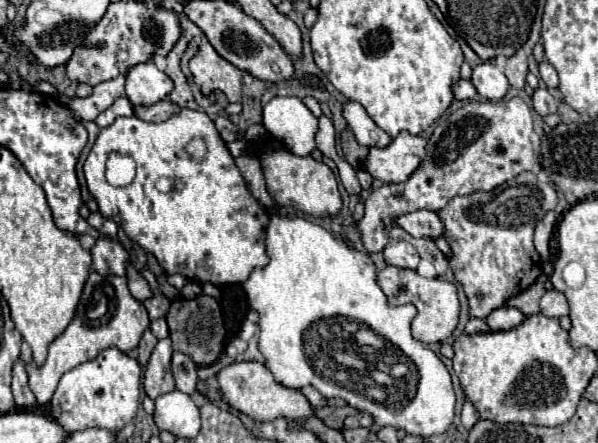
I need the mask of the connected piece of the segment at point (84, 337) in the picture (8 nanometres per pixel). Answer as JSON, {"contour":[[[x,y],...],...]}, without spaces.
{"contour":[[[91,271],[77,313],[69,327],[49,345],[47,361],[37,367],[33,361],[27,363],[28,384],[39,405],[47,405],[57,389],[57,383],[63,373],[81,365],[83,361],[91,361],[99,351],[117,345],[121,351],[131,351],[139,345],[143,331],[149,327],[149,315],[145,305],[141,305],[127,287],[127,277],[117,275],[99,275]]]}

